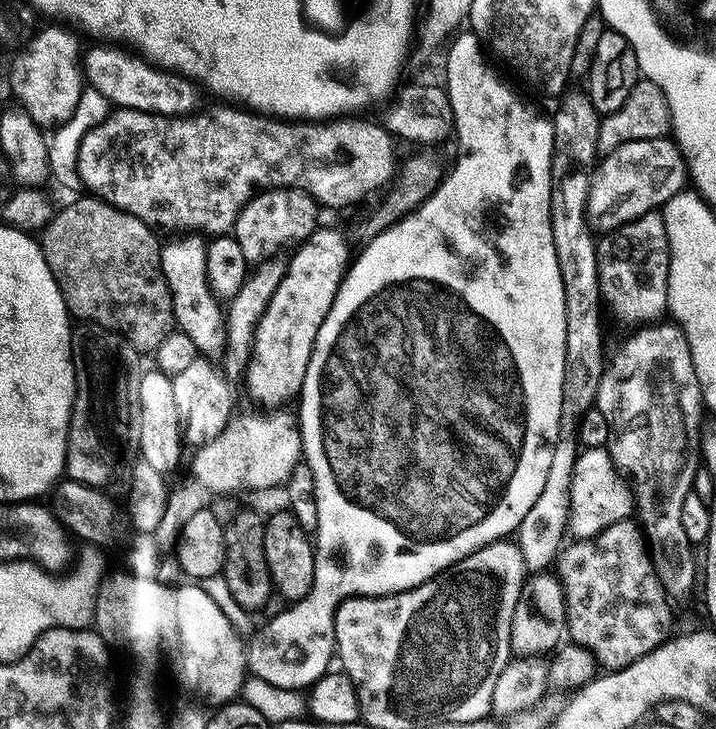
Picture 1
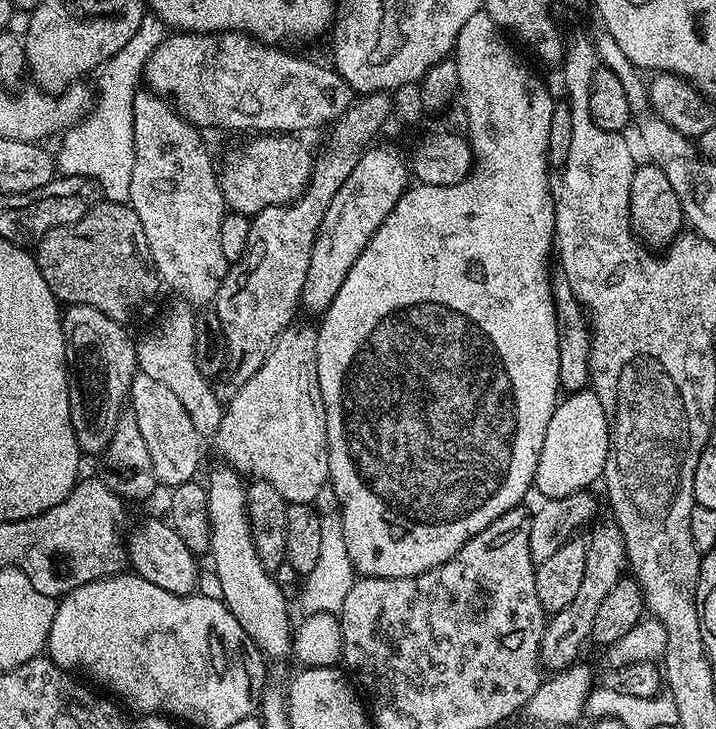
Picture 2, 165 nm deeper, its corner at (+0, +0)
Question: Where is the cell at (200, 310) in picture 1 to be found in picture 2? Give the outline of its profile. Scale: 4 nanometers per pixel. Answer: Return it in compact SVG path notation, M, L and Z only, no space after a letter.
M151 90L143 91L137 91L133 98L134 172L127 203L138 214L138 222L142 222L148 243L146 252L157 277L163 283L165 280L190 305L211 305L230 267L226 254L222 254L222 242L218 238L226 211L218 168L212 165L212 156L200 137L203 136L201 129L180 115L165 97Z

